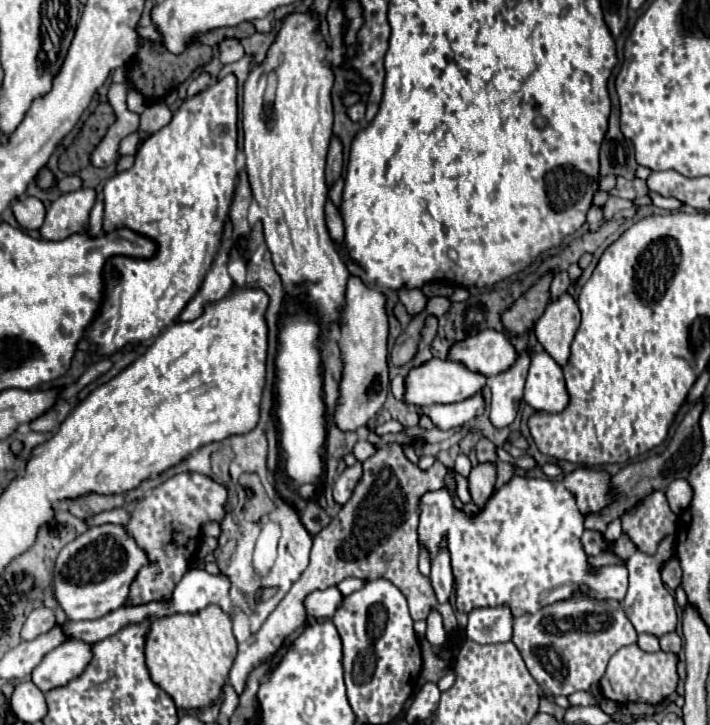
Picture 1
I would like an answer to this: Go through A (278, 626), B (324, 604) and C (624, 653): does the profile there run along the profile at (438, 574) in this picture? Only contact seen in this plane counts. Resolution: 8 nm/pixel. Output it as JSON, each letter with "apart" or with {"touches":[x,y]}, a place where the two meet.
{"A":{"touches":[434,592]},"B":"apart","C":"apart"}

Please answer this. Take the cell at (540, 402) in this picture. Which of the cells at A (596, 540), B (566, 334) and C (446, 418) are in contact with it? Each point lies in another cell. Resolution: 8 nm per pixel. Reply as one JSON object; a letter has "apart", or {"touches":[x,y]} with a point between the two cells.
{"A":"apart","B":{"touches":[553,358]},"C":"apart"}

